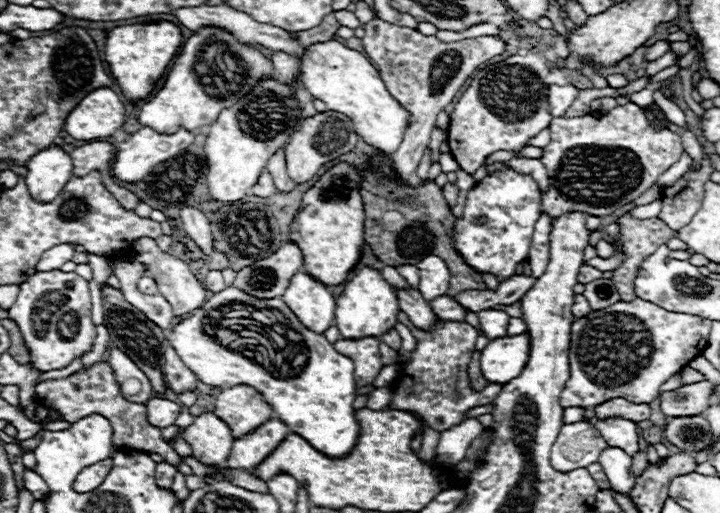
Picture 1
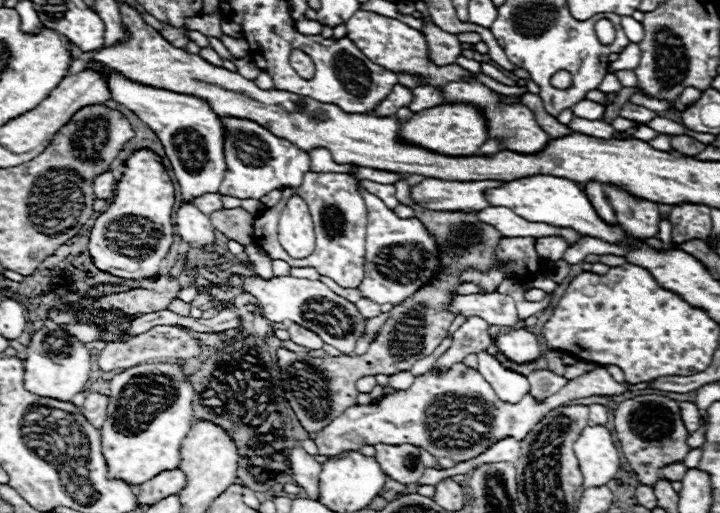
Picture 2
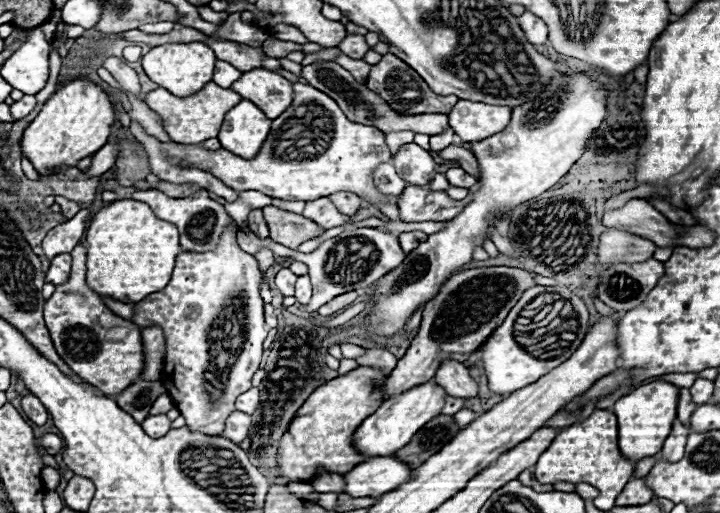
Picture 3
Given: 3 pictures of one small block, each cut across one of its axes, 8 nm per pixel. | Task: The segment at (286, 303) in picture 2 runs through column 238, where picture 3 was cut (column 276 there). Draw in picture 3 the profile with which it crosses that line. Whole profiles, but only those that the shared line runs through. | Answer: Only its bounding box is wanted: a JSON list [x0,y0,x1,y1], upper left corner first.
[276,268,296,296]

